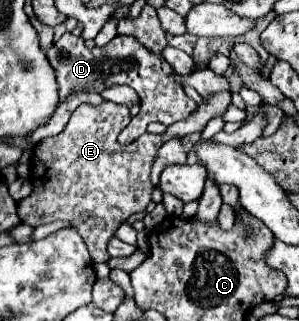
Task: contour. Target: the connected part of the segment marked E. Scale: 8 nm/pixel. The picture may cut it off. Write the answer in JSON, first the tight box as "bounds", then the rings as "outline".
{"bounds":[18,93,230,263],"outline":[[[218,93],[212,95],[212,99],[206,99],[202,105],[198,105],[198,113],[194,117],[182,119],[174,125],[170,125],[166,129],[166,133],[162,135],[150,135],[144,133],[134,142],[128,145],[118,143],[118,133],[130,123],[130,110],[124,105],[114,104],[110,101],[104,101],[99,106],[93,106],[83,103],[72,113],[66,129],[52,137],[52,139],[44,139],[40,141],[34,151],[32,151],[32,171],[30,171],[30,183],[32,183],[32,193],[24,199],[18,201],[18,215],[20,221],[32,227],[38,227],[42,223],[54,223],[54,221],[68,221],[72,225],[72,229],[76,229],[80,233],[80,237],[84,239],[90,257],[94,263],[106,263],[110,259],[110,255],[106,253],[106,245],[110,241],[110,237],[114,237],[116,229],[132,215],[138,211],[144,211],[146,205],[150,203],[150,193],[152,193],[152,183],[150,183],[150,165],[152,159],[156,155],[156,149],[172,139],[172,137],[182,137],[194,131],[202,131],[206,127],[206,123],[212,117],[218,117],[220,113],[226,111],[230,103],[230,93]]]}

